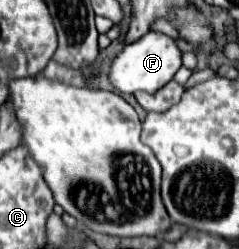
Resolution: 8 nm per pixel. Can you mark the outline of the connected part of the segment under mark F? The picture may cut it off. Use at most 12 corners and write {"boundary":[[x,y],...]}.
{"boundary":[[150,31],[110,65],[120,93],[154,93],[180,67],[182,51]]}

